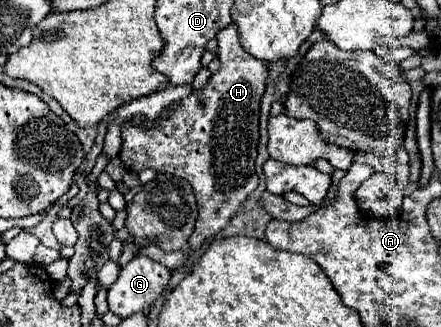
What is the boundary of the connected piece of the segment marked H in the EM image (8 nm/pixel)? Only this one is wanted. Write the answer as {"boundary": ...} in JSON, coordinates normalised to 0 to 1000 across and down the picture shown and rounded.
{"boundary":[[[526,73],[494,98],[494,183],[499,214],[476,232],[463,269],[408,306],[395,336],[372,336],[340,385],[331,385],[331,373],[277,373],[277,446],[268,477],[290,526],[313,532],[331,514],[349,514],[354,526],[395,532],[435,563],[454,661],[431,722],[431,771],[454,765],[467,734],[508,703],[549,618],[585,569],[576,489],[590,422],[590,306],[603,275],[608,208],[599,190],[580,190],[553,159]]]}

